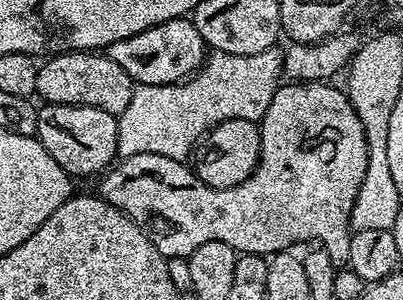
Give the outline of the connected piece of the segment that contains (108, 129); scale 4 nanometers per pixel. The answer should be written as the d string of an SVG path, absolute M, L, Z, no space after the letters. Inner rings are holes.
M44 103L39 108L35 136L49 150L53 162L67 171L72 178L95 176L116 163L119 156L117 134L119 121L113 114L97 106L69 106Z

